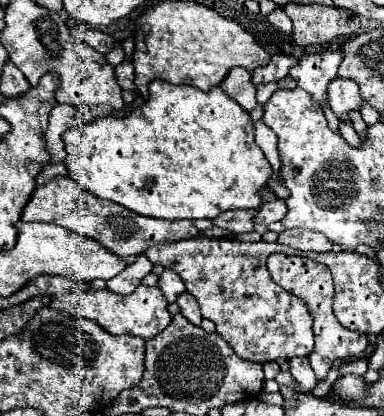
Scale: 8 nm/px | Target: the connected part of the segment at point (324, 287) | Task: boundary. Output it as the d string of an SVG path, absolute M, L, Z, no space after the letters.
M271 254L267 258L267 270L275 284L281 284L283 290L291 292L293 296L299 296L305 300L309 314L313 316L313 332L315 332L315 348L309 354L311 368L319 380L325 380L333 360L345 358L345 356L357 356L367 348L367 336L357 334L351 330L345 330L333 314L333 280L331 272L325 264L319 264L315 260L303 258L303 256L287 256L287 254Z

